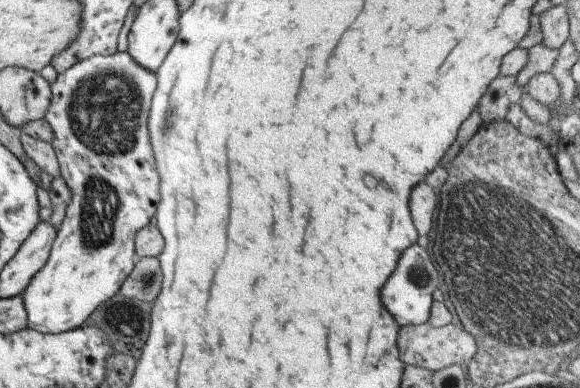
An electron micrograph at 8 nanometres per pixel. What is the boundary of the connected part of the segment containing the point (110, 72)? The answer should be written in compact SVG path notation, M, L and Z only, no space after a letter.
M117 51L109 56L93 56L77 62L77 64L67 68L65 72L57 74L56 80L50 85L52 97L44 119L49 122L53 129L52 145L59 161L60 175L65 180L65 184L69 186L71 199L69 206L66 208L61 227L56 232L56 239L50 250L50 257L47 259L45 266L33 276L33 280L29 282L29 286L25 288L25 292L22 294L23 306L27 310L27 327L38 330L43 334L57 334L71 329L78 329L81 324L89 322L89 316L95 312L97 306L101 306L105 300L111 300L117 292L120 292L121 286L132 273L134 264L137 261L135 236L137 236L137 232L141 232L141 228L145 228L150 224L149 220L156 215L155 210L157 210L157 202L159 202L159 176L157 176L157 166L153 162L155 158L153 158L153 150L151 150L151 144L149 144L149 132L147 132L147 128L149 128L147 122L149 116L147 114L149 114L149 108L151 108L151 98L153 98L153 94L157 90L157 72L145 70L143 66L139 66L129 52Z

